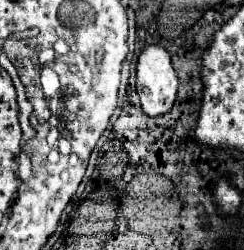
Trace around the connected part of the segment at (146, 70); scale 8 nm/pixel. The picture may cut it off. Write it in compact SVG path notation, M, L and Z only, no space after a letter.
M162 44L142 48L136 64L136 92L148 116L168 112L176 100L178 76L172 68L170 54Z

